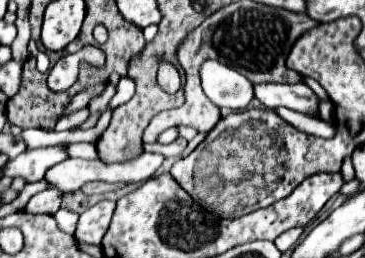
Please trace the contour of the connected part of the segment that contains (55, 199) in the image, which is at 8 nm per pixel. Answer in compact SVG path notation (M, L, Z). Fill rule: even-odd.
M48 189L30 198L26 204L26 212L30 214L56 214L60 209L62 202L62 193L57 189Z

